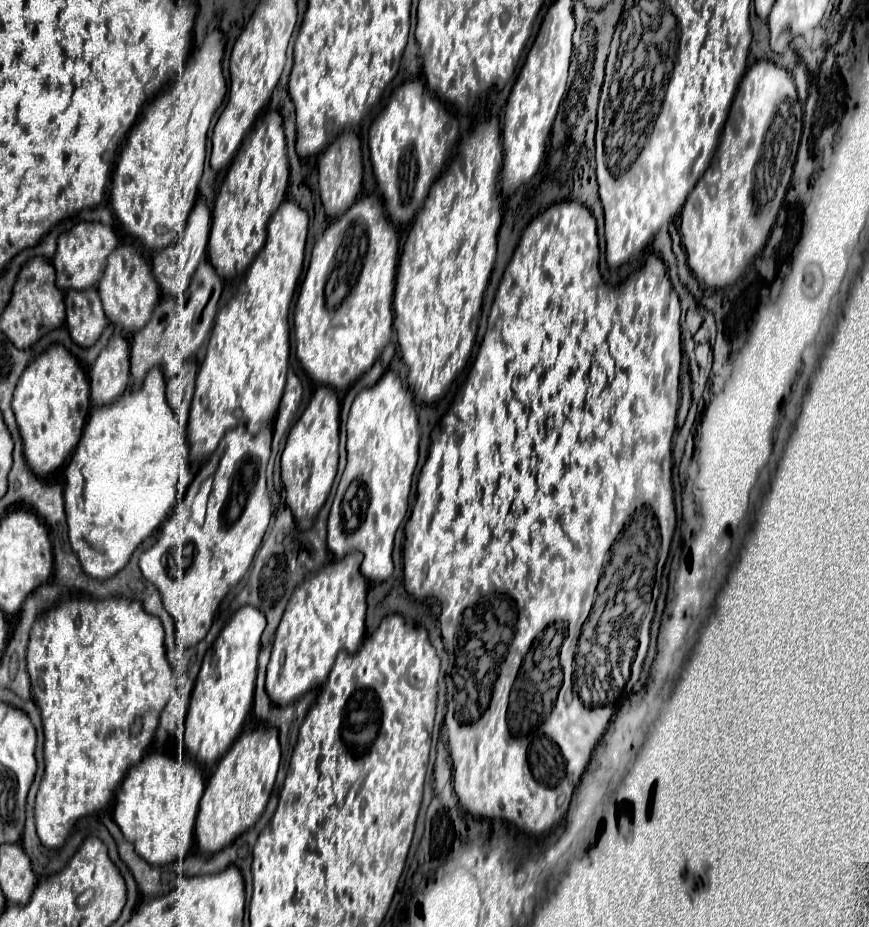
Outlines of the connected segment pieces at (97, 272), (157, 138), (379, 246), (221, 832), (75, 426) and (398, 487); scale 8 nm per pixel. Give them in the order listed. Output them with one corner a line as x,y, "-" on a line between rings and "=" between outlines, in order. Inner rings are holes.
79,222
69,232
63,232
57,238
57,252
53,258
53,266
57,270
57,286
75,288
75,290
95,288
95,284
101,278
105,260
117,244
119,244
119,238
115,230
101,222
=
215,14
203,42
187,58
181,76
145,106
121,148
111,182
111,206
123,228
153,252
177,242
195,204
205,162
207,130
227,92
221,58
223,32
219,30
219,14
=
365,196
345,212
333,220
319,240
313,246
311,262
307,274
301,282
299,296
293,310
293,336
295,336
295,354
301,362
303,370
317,384
331,386
333,390
345,392
361,374
365,374
383,348
391,340
393,328
393,282
395,268
399,256
399,234
383,210
383,204
377,196
-
353,224
365,228
367,236
367,252
361,264
361,272
357,276
355,286
345,296
345,302
335,310
325,308
323,290
327,278
335,264
335,252
341,246
341,240
=
247,726
241,732
233,748
229,748
229,752
217,762
217,768
207,780
205,794
199,802
195,840
201,852
219,852
259,820
275,784
279,758
281,750
275,728
=
51,344
25,368
15,388
13,412
23,438
27,464
39,478
55,472
71,456
81,438
89,408
91,400
85,368
63,344
=
387,370
381,380
357,394
353,400
349,420
347,420
347,466
341,476
341,482
337,486
329,518
327,518
327,546
329,552
339,560
347,552
357,550
363,554
361,574
367,580
387,580
393,574
393,538
407,514
407,498
411,490
411,478
415,472
419,456
419,424
417,424
417,412
413,406
411,392
403,390
401,378
397,382
397,372

